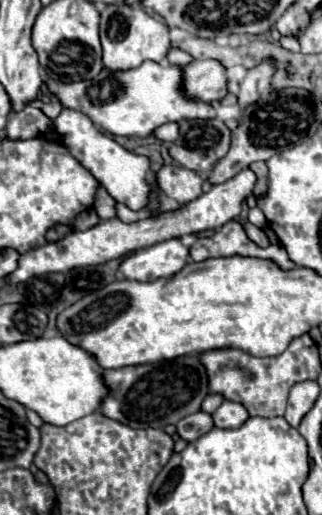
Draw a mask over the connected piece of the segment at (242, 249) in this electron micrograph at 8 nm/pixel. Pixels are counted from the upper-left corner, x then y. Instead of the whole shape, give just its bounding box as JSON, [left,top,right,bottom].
[190,222,296,270]

